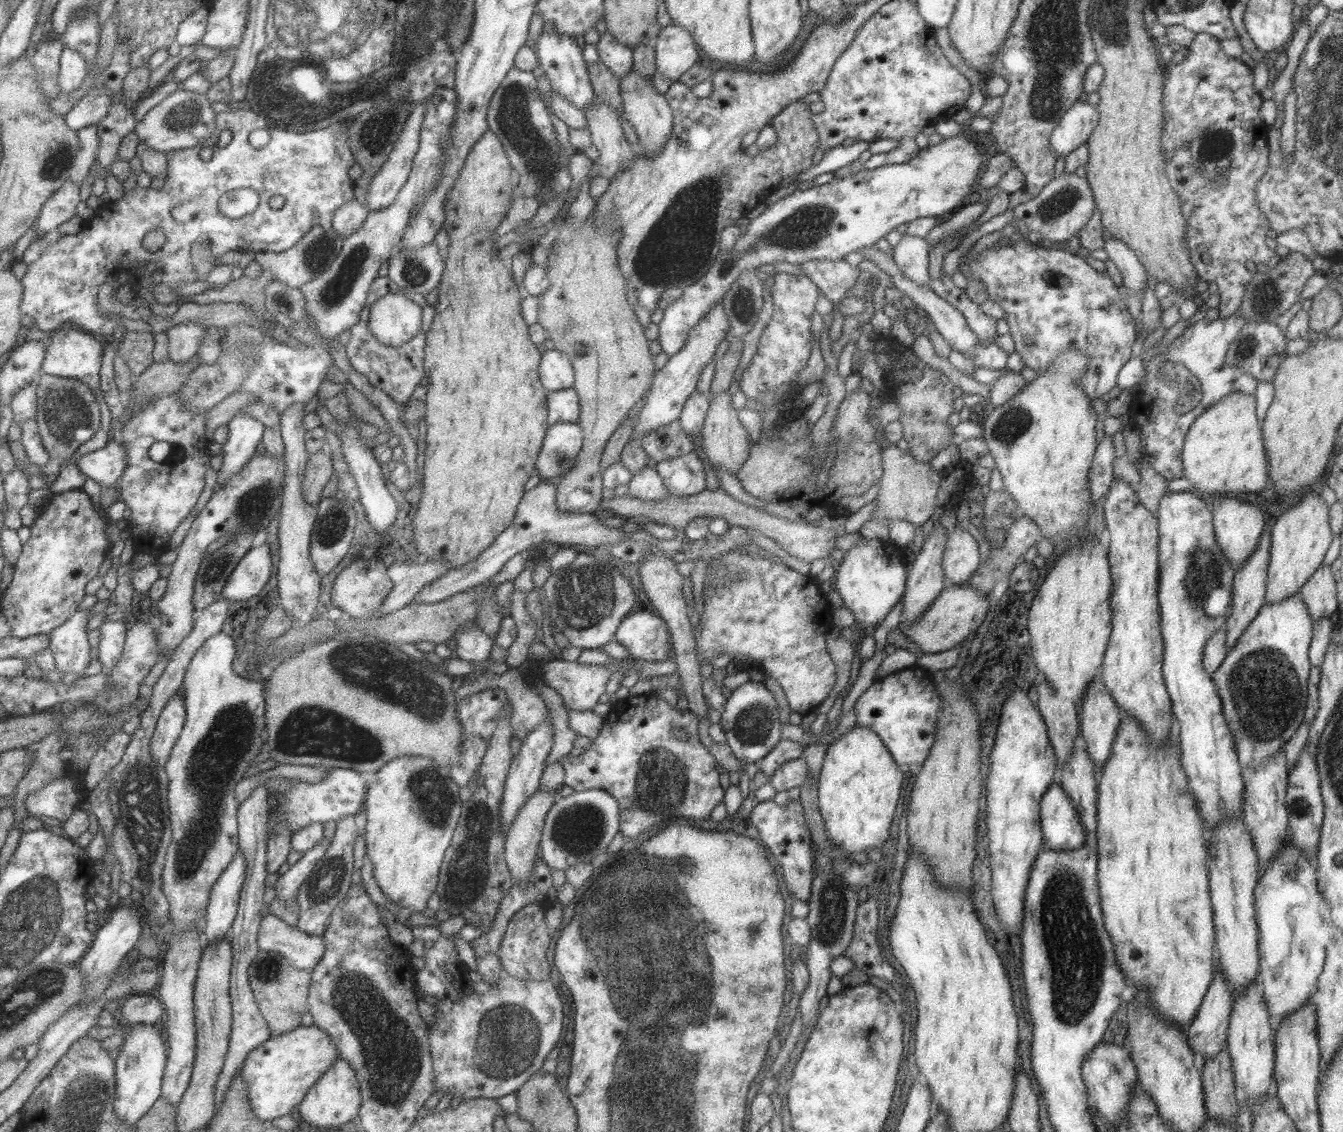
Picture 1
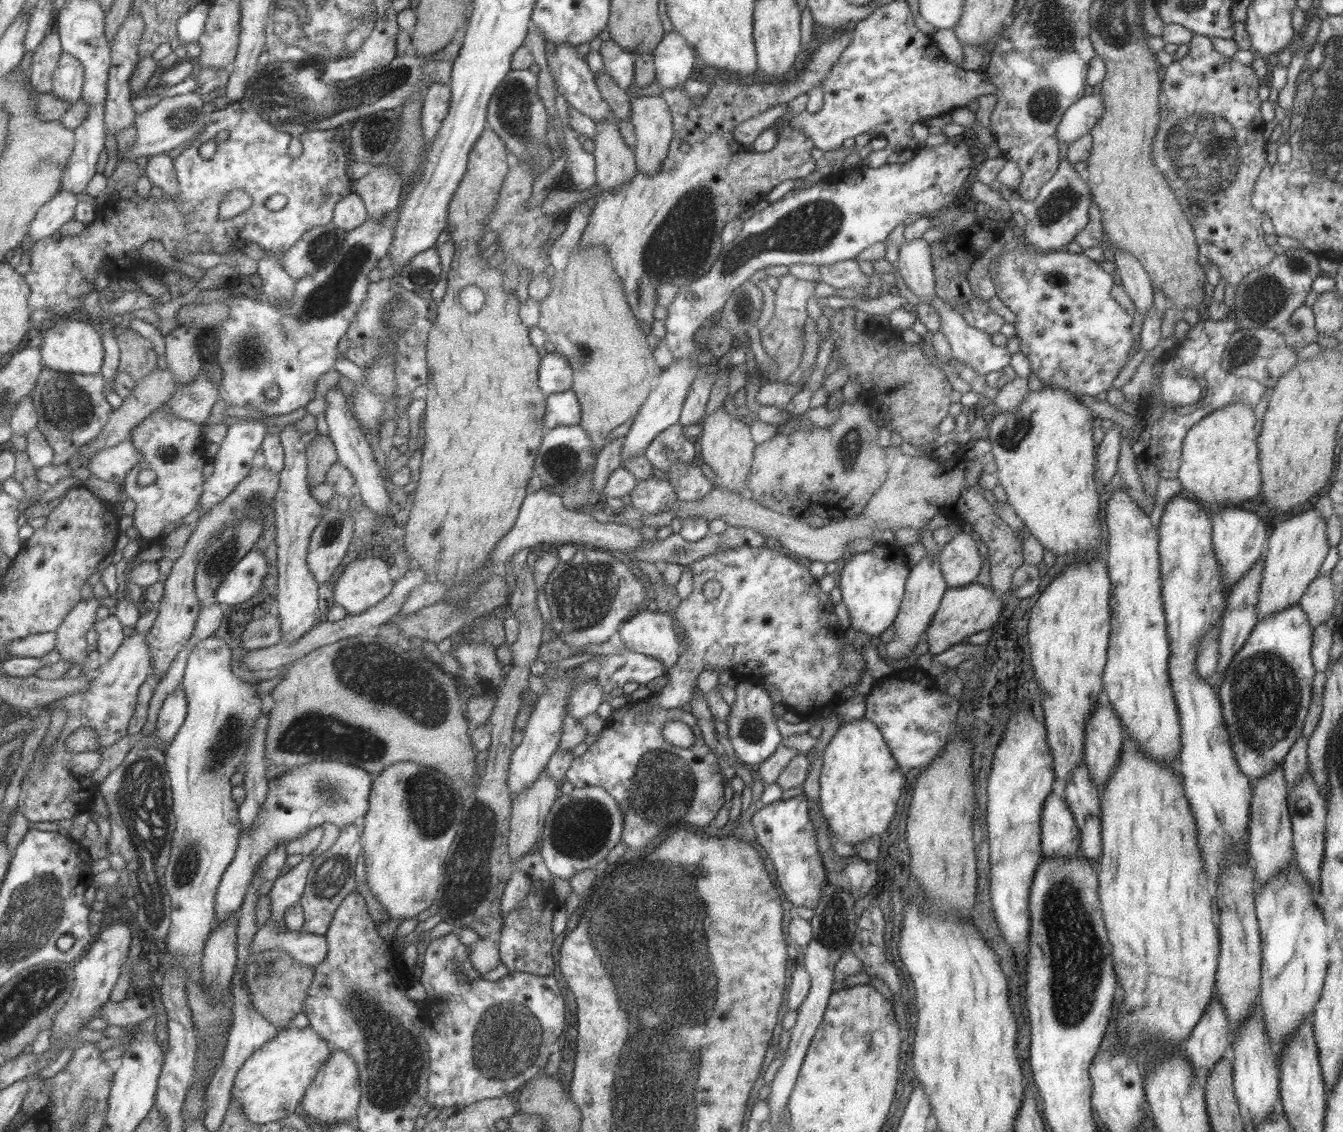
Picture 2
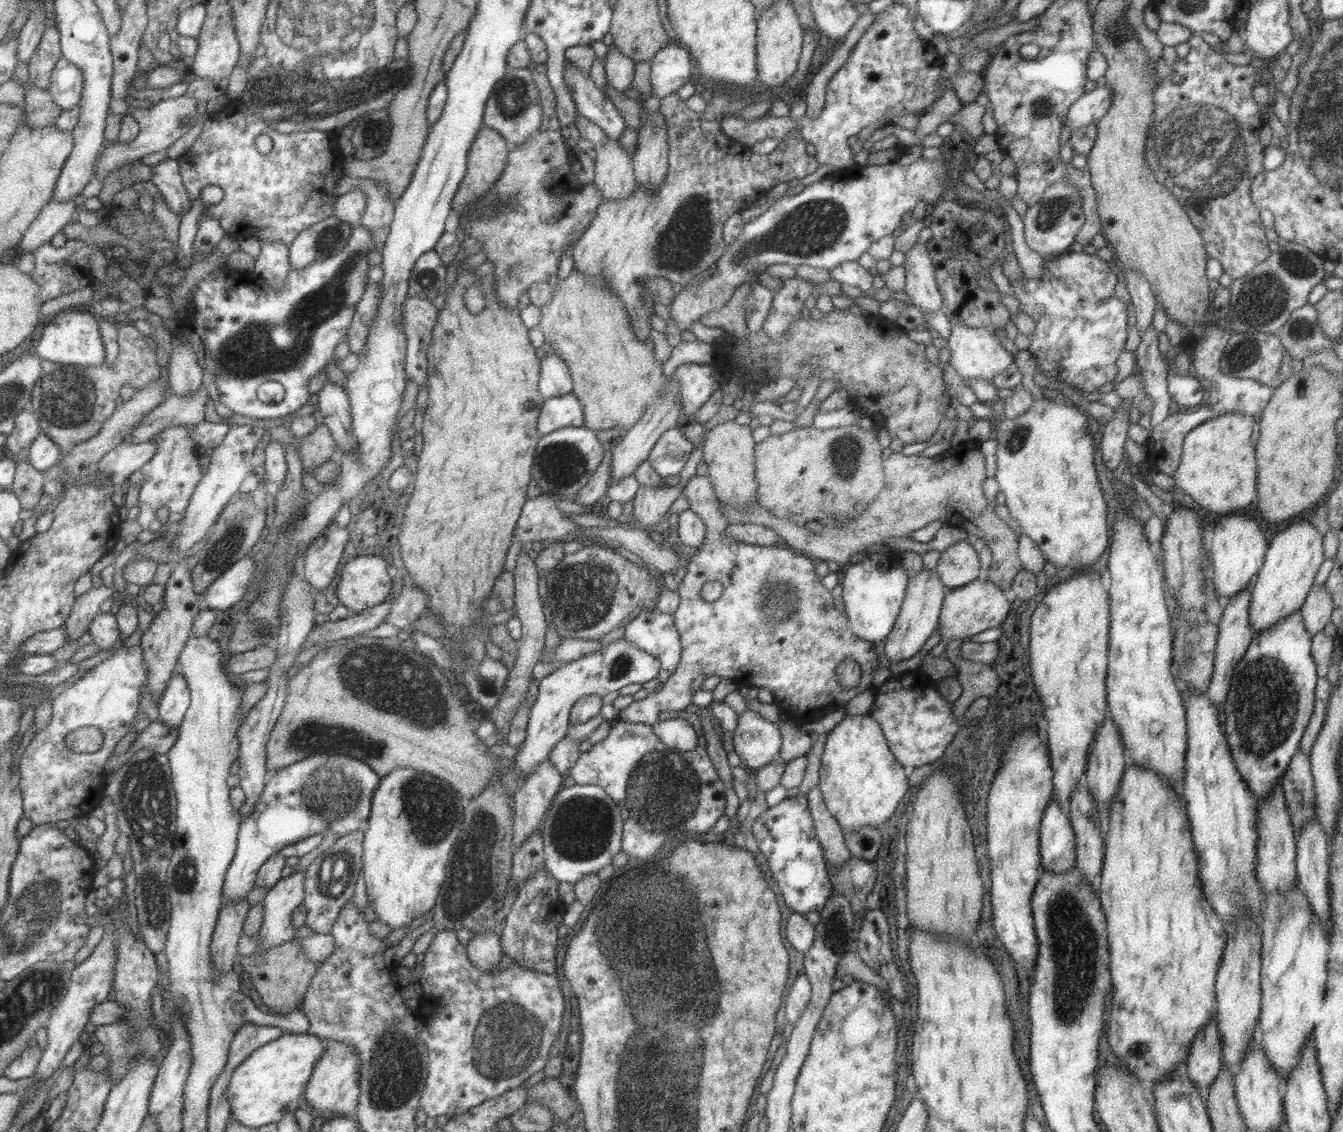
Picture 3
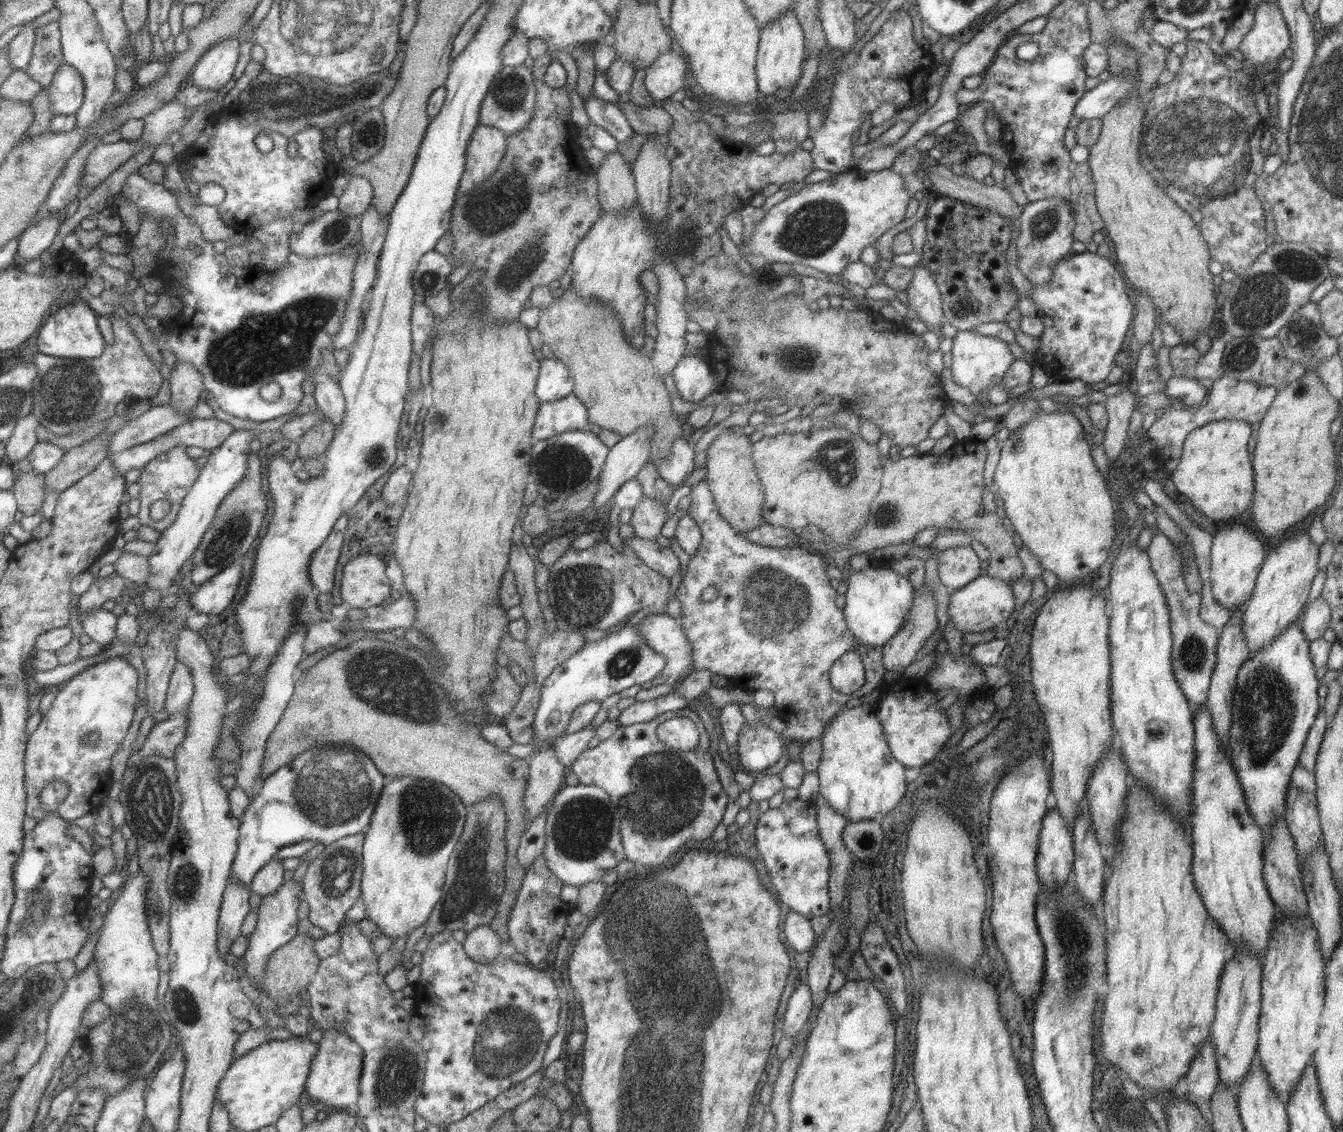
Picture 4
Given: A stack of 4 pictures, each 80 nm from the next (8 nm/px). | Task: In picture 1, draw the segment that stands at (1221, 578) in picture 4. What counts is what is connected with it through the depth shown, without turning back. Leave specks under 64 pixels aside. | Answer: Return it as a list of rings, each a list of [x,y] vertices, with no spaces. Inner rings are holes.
[[[1229,493],[1213,494],[1211,504],[1213,507],[1212,525],[1217,544],[1235,570],[1245,562],[1251,551],[1254,551],[1262,528],[1265,526],[1263,510],[1259,506]]]

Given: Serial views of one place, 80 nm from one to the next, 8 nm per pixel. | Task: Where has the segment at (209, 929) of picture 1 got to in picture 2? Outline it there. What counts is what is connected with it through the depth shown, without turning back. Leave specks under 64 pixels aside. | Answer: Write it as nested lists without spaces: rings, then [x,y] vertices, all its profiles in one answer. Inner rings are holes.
[[[318,760],[292,767],[289,772],[273,778],[269,784],[267,802],[264,802],[264,808],[261,809],[254,828],[250,832],[243,830],[236,858],[217,888],[216,926],[240,910],[256,870],[279,843],[288,844],[293,837],[324,822],[341,828],[351,824],[355,818],[364,816],[368,811],[367,797],[371,792],[371,782],[373,774],[367,773],[367,770],[334,760]]]

